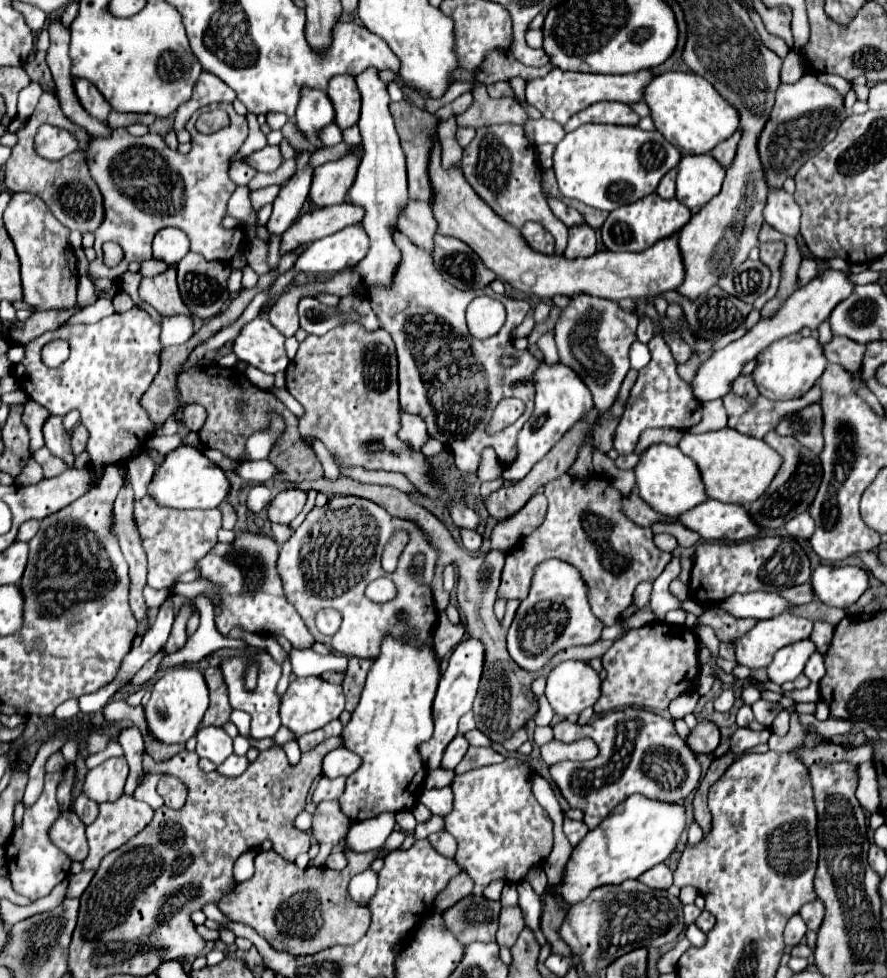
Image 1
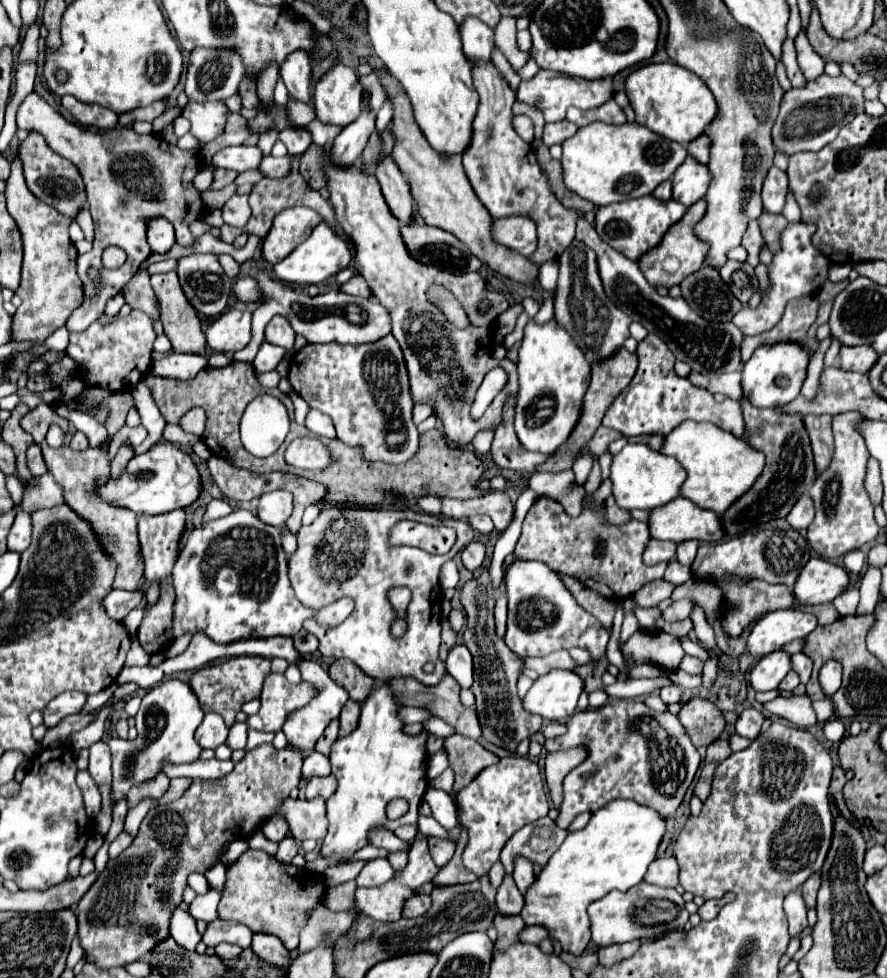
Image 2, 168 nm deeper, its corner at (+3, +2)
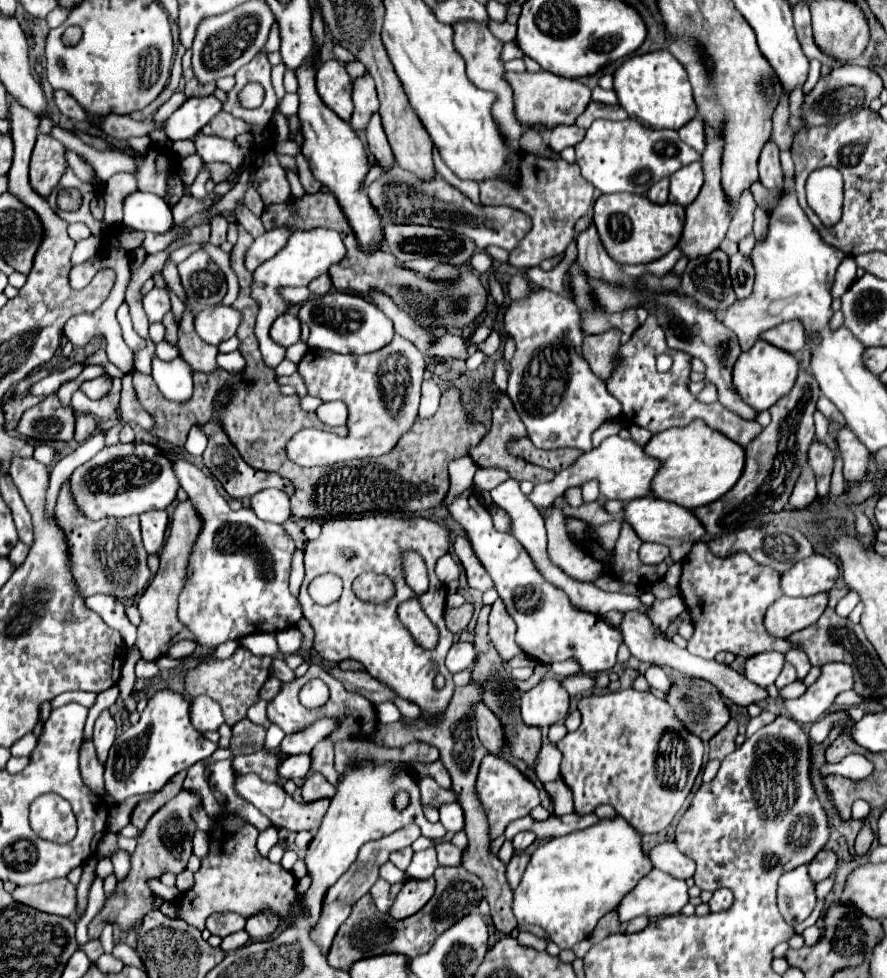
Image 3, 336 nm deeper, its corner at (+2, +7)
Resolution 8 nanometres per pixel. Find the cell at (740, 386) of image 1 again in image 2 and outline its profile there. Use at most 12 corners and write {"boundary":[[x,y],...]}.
{"boundary":[[740,406],[766,455],[720,515],[726,537],[784,519],[816,479],[802,413]]}

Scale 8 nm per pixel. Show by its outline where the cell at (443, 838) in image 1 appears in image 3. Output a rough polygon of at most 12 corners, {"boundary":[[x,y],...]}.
{"boundary":[[447,840],[435,844],[441,866],[459,866],[461,850]]}

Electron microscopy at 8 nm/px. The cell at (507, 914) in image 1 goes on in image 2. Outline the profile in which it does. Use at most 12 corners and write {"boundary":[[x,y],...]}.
{"boundary":[[512,875],[498,887],[496,905],[502,915],[520,915],[524,895]]}

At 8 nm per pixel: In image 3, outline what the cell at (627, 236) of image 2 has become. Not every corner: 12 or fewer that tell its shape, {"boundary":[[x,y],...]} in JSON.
{"boundary":[[605,194],[593,222],[619,264],[675,248],[685,208]]}

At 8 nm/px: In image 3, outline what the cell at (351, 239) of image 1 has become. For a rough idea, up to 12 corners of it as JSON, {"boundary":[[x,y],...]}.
{"boundary":[[295,230],[253,272],[255,336],[269,368],[286,348],[269,333],[287,310],[279,286],[307,286],[345,256],[339,232]]}

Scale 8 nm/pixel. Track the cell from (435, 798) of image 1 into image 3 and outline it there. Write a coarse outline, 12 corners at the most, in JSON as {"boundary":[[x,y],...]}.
{"boundary":[[441,804],[441,824],[449,834],[463,830],[459,804]]}

